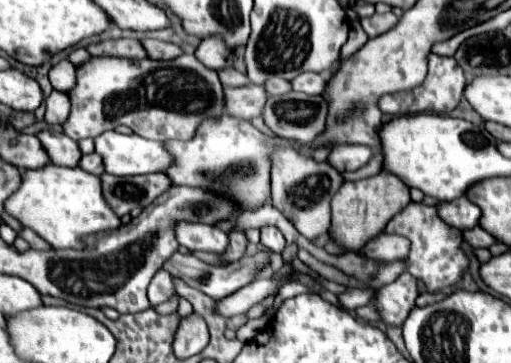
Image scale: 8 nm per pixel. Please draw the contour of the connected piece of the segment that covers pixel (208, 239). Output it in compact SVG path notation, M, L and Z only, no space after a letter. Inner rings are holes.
M177 225L177 239L179 245L185 245L191 251L211 251L223 255L229 247L229 235L223 233L219 227L209 225Z

